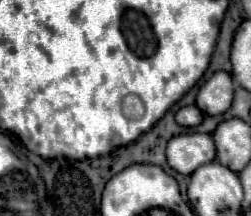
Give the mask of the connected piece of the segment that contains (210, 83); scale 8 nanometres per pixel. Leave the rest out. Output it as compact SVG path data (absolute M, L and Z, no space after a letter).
M219 70L215 72L201 88L197 94L195 104L199 106L199 110L203 110L203 114L221 114L225 110L229 110L231 102L233 102L233 80L229 84L229 74Z

